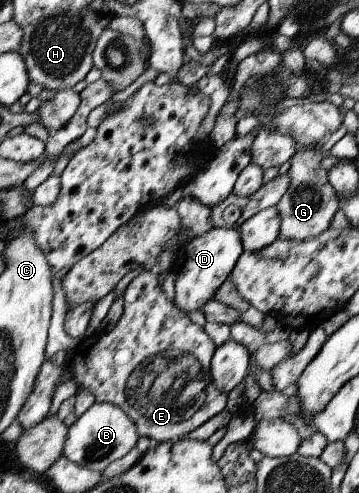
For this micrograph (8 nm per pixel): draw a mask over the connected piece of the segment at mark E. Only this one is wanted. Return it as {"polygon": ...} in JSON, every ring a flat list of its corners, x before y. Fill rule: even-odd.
{"polygon":[[157,270,143,271,135,277,126,287,123,298,123,313,114,328,77,341,71,353,70,366,58,367,51,360,44,361,36,376,34,390,30,390,30,396,18,412,17,419,23,430,34,428,46,418,64,372,70,374,80,391,92,392,95,402,121,407,136,425,138,436,149,438,154,444,180,440,224,410,227,394,218,390,211,372,211,360,217,346,200,325,192,322,187,314,168,300,158,280]]}

